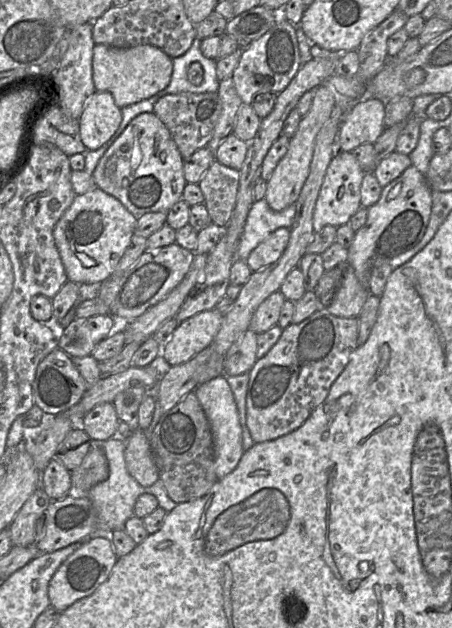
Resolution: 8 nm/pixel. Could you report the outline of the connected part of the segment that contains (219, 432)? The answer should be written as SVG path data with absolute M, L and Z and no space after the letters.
M219 375L201 385L194 392L209 421L213 437L214 464L217 479L229 474L237 466L244 449L242 448L242 429L238 410L226 376Z

